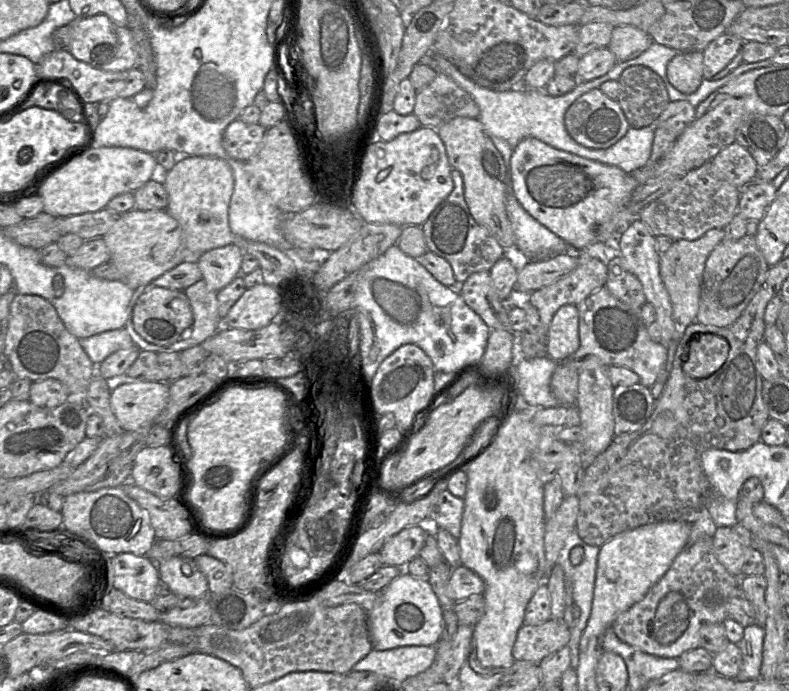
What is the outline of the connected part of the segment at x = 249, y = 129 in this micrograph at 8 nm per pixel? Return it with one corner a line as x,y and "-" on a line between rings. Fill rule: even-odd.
239,119
232,121
222,136
222,145
227,154
239,161
248,161
262,144
266,128
248,124

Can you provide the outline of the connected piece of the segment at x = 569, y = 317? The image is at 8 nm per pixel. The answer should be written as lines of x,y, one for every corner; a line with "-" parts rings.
564,305
553,316
547,335
547,356
561,362
580,346
579,310
576,305

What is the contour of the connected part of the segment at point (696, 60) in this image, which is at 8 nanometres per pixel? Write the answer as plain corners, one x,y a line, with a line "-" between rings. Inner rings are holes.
703,51
679,52
667,65
669,82
684,94
694,93
703,78

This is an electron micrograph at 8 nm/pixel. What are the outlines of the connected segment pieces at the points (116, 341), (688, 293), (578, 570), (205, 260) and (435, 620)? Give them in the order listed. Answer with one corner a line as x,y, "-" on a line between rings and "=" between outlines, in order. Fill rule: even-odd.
125,328
108,330
79,340
95,365
101,364
112,353
135,345
=
724,228
711,229
696,240
675,241
666,252
660,254
660,275
670,296
674,319
680,328
686,328
696,320
705,264
724,236
=
575,529
565,540
557,560
564,571
566,582
573,587
574,603
581,609
576,625
571,628
567,645
570,649
571,667
575,670
579,662
580,640
593,607
599,551
600,547
586,544
-
575,547
581,547
584,550
583,560
578,565
573,565
570,561
570,552
=
235,244
214,248
197,258
198,266
210,289
218,292
241,274
243,250
=
400,574
383,590
377,591
376,605
368,613
368,628
374,649
384,651
403,646
436,646
442,636
443,608
427,578

